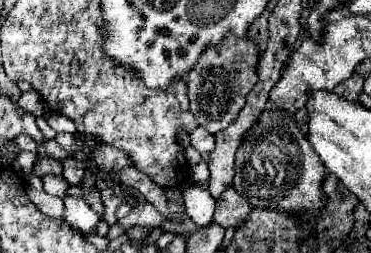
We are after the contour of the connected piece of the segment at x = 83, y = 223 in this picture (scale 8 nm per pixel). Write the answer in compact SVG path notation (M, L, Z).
M71 195L65 197L65 213L63 213L63 219L69 225L81 229L81 233L85 233L86 235L94 235L94 229L100 222L99 215L92 211L83 199L71 197Z

